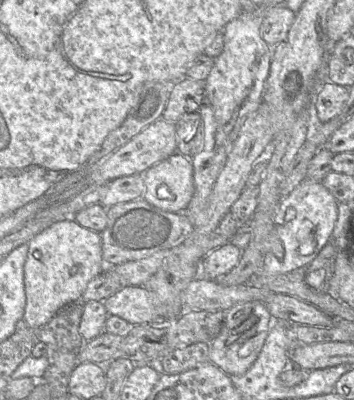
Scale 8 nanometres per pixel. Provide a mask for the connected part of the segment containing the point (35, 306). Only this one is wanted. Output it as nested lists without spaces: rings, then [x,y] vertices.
[[[70,217],[53,223],[28,243],[28,252],[24,264],[24,286],[26,305],[24,319],[33,330],[47,324],[64,306],[81,301],[88,283],[105,270],[99,232],[81,226]]]

